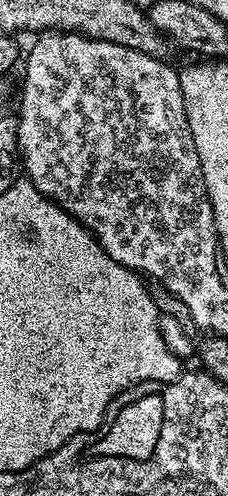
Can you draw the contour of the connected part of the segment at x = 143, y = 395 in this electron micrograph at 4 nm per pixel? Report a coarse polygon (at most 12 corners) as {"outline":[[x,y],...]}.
{"outline":[[163,381],[117,394],[81,433],[93,455],[149,461],[161,429]]}

